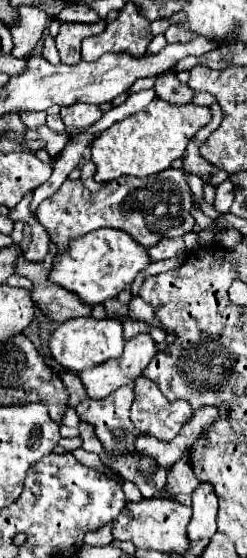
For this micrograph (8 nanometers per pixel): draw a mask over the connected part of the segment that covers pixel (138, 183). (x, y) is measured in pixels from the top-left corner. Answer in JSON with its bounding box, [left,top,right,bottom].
[38,167,196,261]

